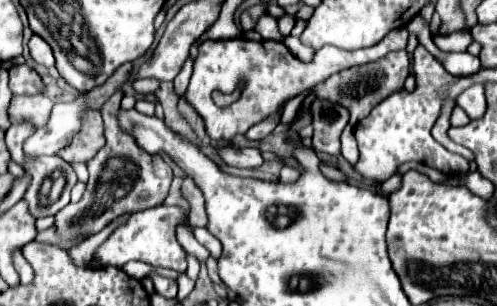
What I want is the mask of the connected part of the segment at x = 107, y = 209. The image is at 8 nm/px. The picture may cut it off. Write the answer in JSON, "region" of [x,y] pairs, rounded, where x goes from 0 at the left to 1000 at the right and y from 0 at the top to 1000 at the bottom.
{"region":[[[237,297],[201,350],[209,389],[209,441],[213,474],[173,526],[181,559],[181,585],[173,605],[173,631],[157,663],[141,663],[125,690],[113,696],[113,742],[125,775],[149,781],[157,768],[185,768],[197,761],[209,735],[237,716],[249,696],[274,696],[302,676],[314,676],[330,657],[342,592],[346,592],[346,546],[330,526],[326,507],[294,500],[274,454],[254,435],[237,402]]]}

